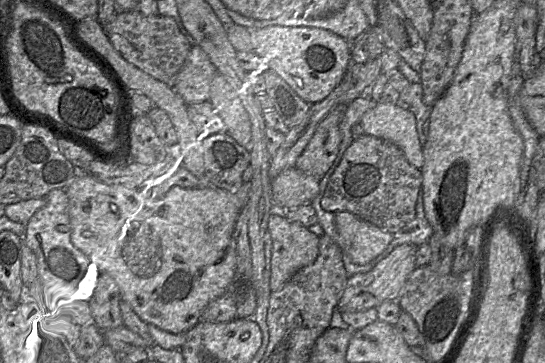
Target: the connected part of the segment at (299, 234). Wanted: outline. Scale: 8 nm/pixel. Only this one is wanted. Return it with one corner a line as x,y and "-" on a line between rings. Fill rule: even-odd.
275,213
269,216
267,232
272,241
270,288
277,291
298,270
316,260
320,236
300,222

